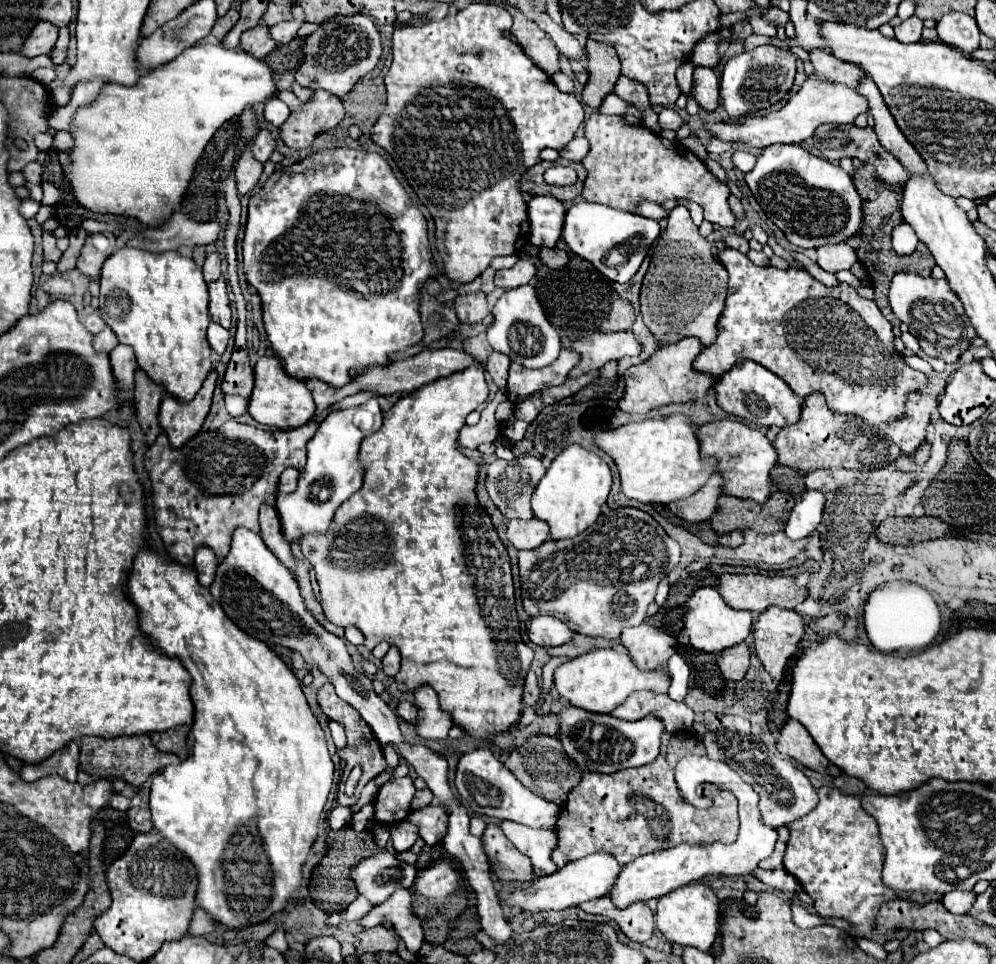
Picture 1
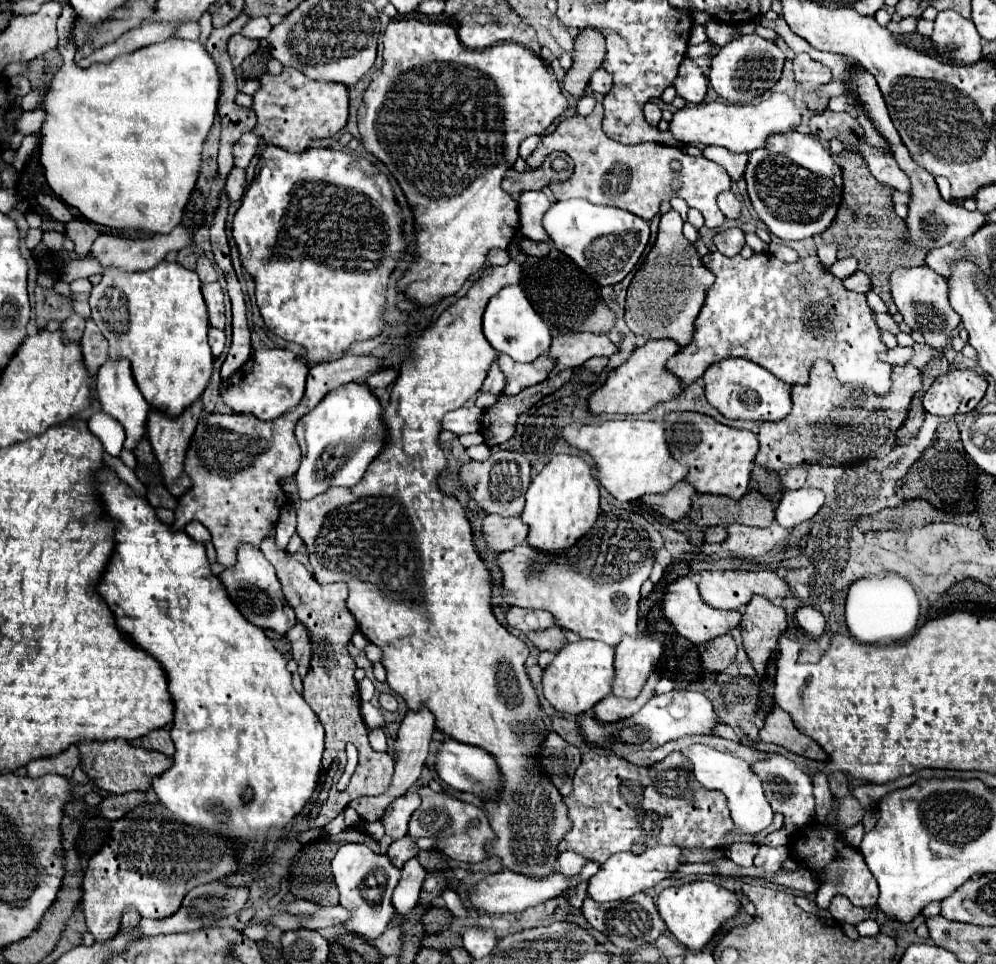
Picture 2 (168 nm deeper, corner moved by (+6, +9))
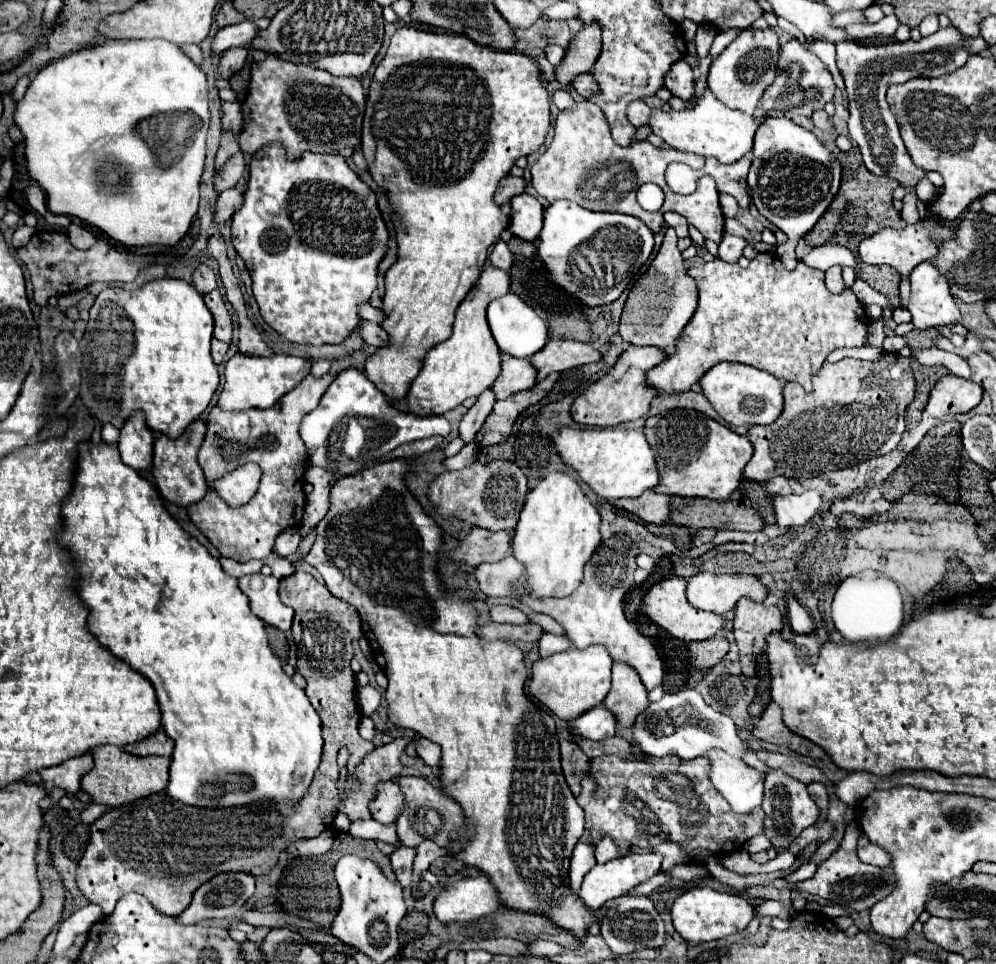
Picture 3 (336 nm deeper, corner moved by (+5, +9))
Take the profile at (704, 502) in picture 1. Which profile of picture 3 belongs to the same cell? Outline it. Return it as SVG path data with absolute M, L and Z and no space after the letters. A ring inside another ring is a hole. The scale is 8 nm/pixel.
M645 491L637 499L617 499L609 501L613 507L629 511L637 515L645 523L667 523L669 521L669 495L659 495L653 491Z

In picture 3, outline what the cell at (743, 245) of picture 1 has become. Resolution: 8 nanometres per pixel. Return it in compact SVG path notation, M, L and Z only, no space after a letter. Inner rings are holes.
M725 233L719 243L719 259L723 259L725 263L737 263L745 245L747 245L747 241L743 237Z

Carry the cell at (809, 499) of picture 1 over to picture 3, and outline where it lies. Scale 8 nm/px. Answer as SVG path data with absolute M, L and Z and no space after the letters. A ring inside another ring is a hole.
M817 491L773 497L773 509L779 527L805 525L819 511L819 507L821 507L821 495Z

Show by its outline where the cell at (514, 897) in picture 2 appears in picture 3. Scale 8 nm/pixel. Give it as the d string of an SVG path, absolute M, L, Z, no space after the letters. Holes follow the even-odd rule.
M485 875L467 877L445 887L433 903L433 913L441 923L471 921L501 909L497 891Z

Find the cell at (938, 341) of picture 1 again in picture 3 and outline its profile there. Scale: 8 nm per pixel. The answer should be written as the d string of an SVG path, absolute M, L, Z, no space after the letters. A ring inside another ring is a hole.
M921 263L913 269L911 273L911 303L909 303L909 313L913 315L911 323L915 329L929 329L929 327L943 327L943 325L953 325L959 321L959 307L955 305L951 293L949 293L949 283L947 279L931 265L931 263Z

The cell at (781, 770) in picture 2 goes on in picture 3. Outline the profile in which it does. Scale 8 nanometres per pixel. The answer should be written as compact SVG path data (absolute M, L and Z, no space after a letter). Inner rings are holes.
M771 771L767 775L763 811L765 811L765 823L763 823L765 835L769 837L769 841L775 849L789 849L791 843L801 835L801 831L811 827L819 819L819 807L809 797L805 783L789 777L783 771Z

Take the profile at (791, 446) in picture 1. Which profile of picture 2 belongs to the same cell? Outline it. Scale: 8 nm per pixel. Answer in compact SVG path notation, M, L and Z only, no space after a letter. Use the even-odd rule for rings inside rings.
M820 361L814 363L810 371L808 385L794 385L792 395L792 411L784 421L776 423L762 423L758 439L760 451L756 455L756 463L780 472L802 465L802 463L818 463L820 455L824 455L824 443L828 443L828 435L832 435L832 419L866 419L866 437L890 437L900 427L900 419L908 417L910 399L914 393L922 389L920 371L914 369L910 363L902 367L894 367L892 371L892 391L886 397L872 395L862 387L844 387L834 377L832 365ZM884 423L898 423L898 425L884 425ZM884 433L884 435L872 435Z

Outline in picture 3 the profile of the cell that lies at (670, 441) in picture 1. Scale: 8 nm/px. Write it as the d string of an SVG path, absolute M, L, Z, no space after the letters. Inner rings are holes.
M621 425L607 429L571 429L561 427L553 435L555 449L561 461L577 471L583 483L587 483L603 499L637 497L659 483L657 467L653 463L653 451L645 443L641 429L625 429Z

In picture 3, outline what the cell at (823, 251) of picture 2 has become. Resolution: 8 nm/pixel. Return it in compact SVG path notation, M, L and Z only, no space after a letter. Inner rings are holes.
M835 265L831 269L825 271L825 283L827 283L827 289L831 293L843 293L847 289L847 285L843 283L843 277L841 277L841 267Z

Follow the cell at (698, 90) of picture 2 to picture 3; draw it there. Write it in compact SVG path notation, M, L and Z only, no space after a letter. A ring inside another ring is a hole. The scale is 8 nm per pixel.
M679 59L673 63L669 73L663 79L665 87L679 99L689 101L695 95L695 81L693 81L693 71L685 59Z

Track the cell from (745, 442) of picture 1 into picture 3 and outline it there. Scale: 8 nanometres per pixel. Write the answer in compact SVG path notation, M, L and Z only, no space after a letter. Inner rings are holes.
M673 409L655 417L647 417L643 433L655 455L659 485L655 493L679 497L729 499L739 487L745 465L753 455L753 445L747 437L733 433L729 427L713 421L699 411Z

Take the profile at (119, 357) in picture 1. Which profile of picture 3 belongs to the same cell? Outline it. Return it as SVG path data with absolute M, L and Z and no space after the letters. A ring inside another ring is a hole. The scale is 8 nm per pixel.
M137 413L121 429L117 445L125 465L133 467L135 471L147 471L153 467L153 443L153 431L145 427L145 417Z

